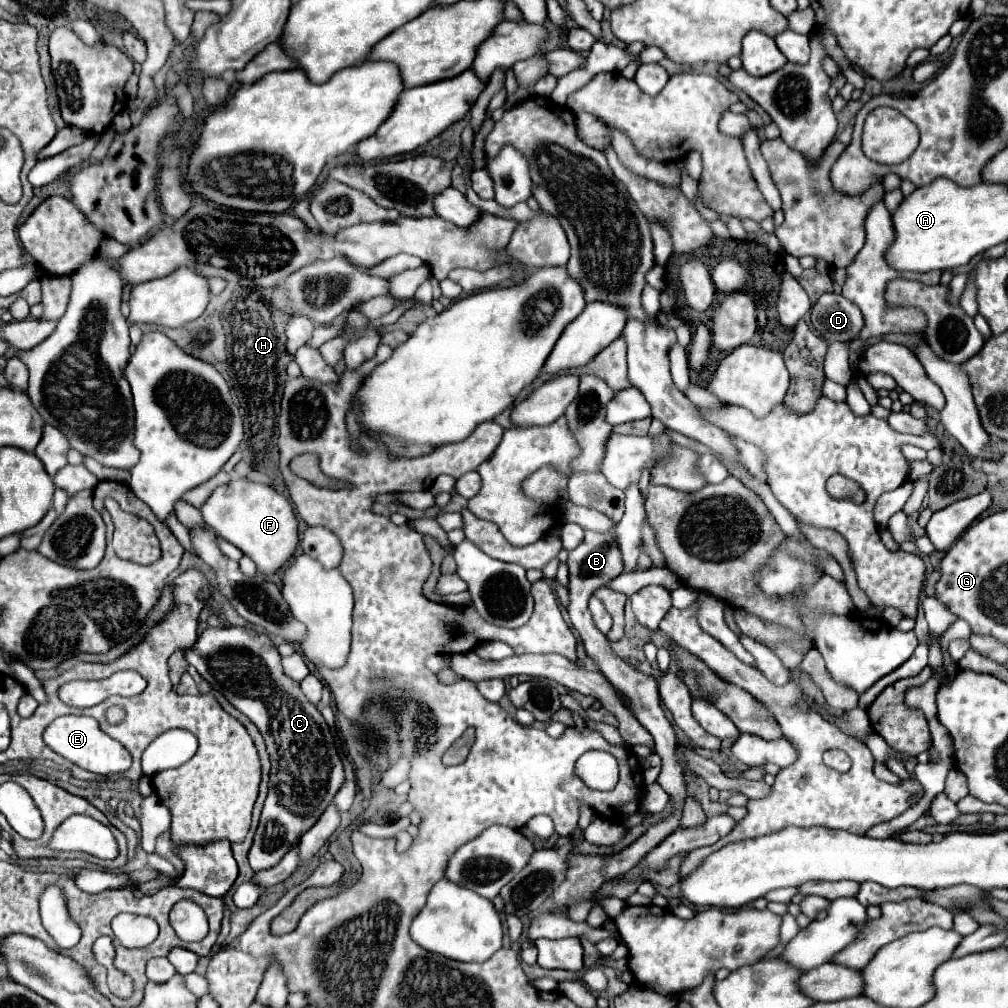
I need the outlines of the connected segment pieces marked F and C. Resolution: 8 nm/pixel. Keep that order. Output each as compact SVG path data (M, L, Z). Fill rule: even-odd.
M232 480L230 484L218 486L202 504L200 512L204 516L204 522L212 526L218 536L240 548L244 556L256 564L260 574L274 574L294 556L294 550L298 546L296 516L290 502L266 484Z
M236 626L206 628L196 644L186 650L186 660L212 688L220 690L236 710L252 720L266 742L272 770L268 796L248 852L248 862L254 872L268 870L298 844L300 836L316 824L342 788L344 766L334 746L334 738L316 706L302 696L298 682L284 674L280 654L266 634ZM266 702L272 704L272 714ZM284 800L292 800L292 812L284 806Z

